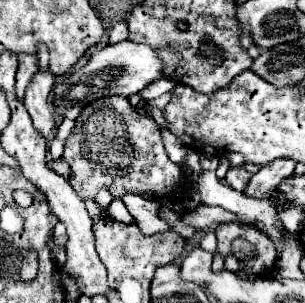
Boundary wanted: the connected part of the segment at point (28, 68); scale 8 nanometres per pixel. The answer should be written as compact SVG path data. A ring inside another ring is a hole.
M18 54L18 72L16 72L16 96L24 98L24 90L30 84L32 76L38 70L38 58L32 54Z

